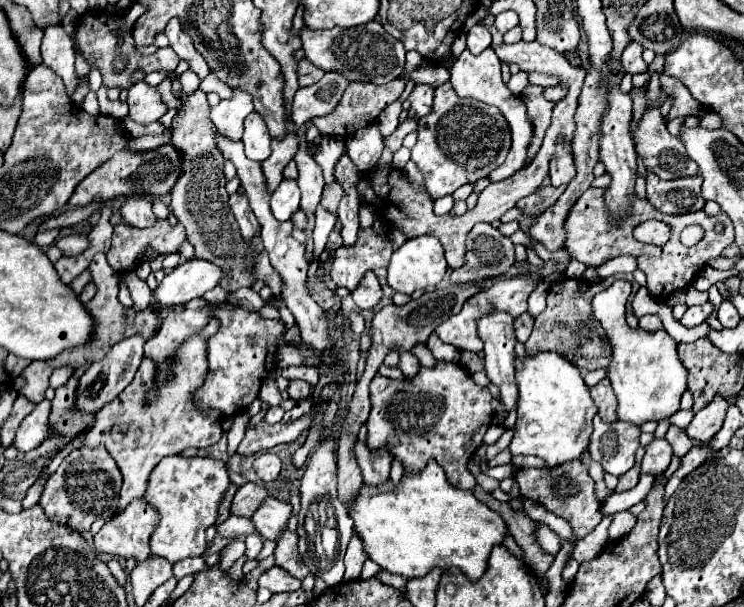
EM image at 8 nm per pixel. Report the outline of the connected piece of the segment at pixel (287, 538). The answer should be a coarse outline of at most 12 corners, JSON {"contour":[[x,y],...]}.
{"contour":[[284,529],[276,539],[278,567],[296,579],[308,575],[298,553],[298,537]]}

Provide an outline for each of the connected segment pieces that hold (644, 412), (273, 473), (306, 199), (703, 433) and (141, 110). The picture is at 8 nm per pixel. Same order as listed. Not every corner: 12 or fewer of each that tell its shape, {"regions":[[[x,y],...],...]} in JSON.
{"regions":[[[632,285],[592,299],[618,419],[670,419],[688,389],[676,341],[628,327]],[[270,451],[258,453],[254,471],[260,481],[272,483],[280,473],[280,459]],[[304,141],[294,157],[298,165],[300,209],[314,213],[324,177],[306,153]],[[716,397],[694,415],[688,437],[708,443],[720,431],[728,401]],[[146,81],[128,91],[128,117],[158,121],[168,111],[160,91]]]}

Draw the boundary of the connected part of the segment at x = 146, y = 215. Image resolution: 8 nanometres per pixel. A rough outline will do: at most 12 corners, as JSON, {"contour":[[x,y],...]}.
{"contour":[[124,199],[122,219],[132,227],[152,227],[148,199]]}

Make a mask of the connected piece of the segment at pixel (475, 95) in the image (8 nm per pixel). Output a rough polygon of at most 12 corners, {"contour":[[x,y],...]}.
{"contour":[[488,47],[464,49],[450,69],[460,97],[498,107],[512,129],[506,161],[490,183],[520,171],[532,123],[526,105],[504,85]]}

